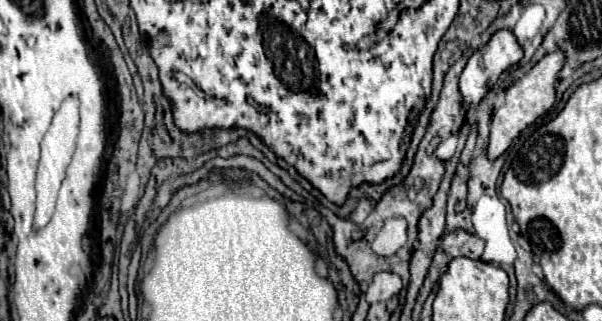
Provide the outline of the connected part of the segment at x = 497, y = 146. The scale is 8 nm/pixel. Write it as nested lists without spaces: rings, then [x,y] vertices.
[[[561,52],[547,54],[523,78],[519,78],[517,82],[513,82],[507,88],[505,104],[501,108],[497,108],[491,116],[491,126],[489,126],[491,134],[489,134],[489,146],[487,146],[489,160],[499,158],[511,146],[511,142],[517,138],[517,134],[521,134],[527,126],[531,126],[541,114],[545,114],[553,106],[553,102],[555,102],[553,88],[559,82],[559,70],[563,68],[563,60],[565,60],[565,56],[561,56]]]

